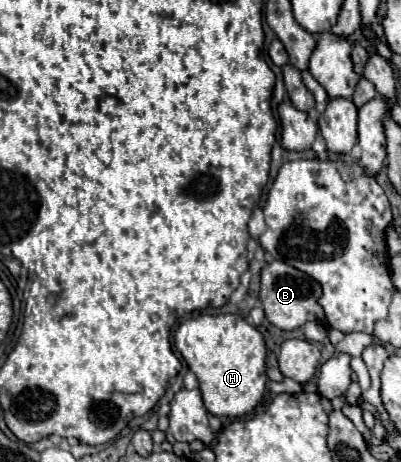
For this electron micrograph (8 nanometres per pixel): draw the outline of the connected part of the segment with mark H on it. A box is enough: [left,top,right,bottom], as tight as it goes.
[174,313,266,419]

